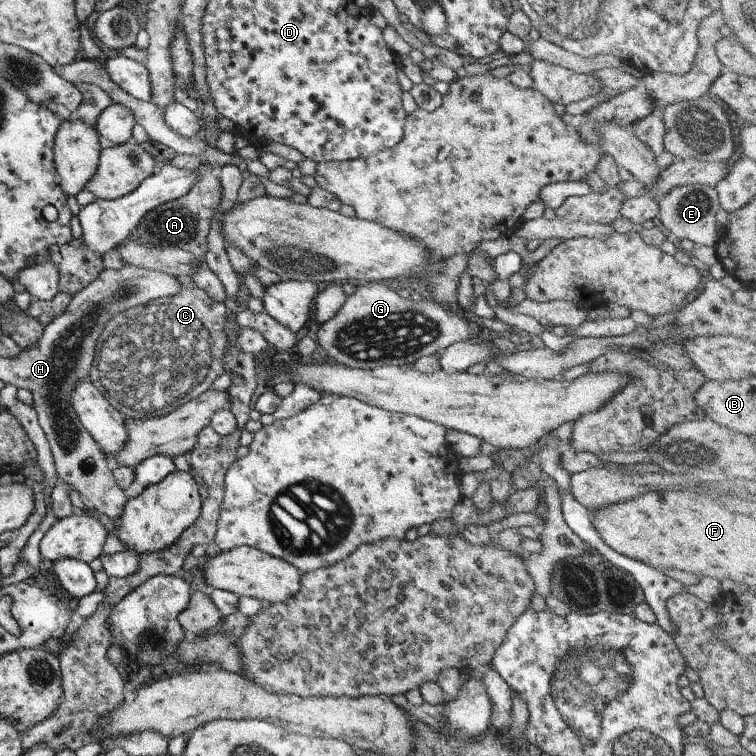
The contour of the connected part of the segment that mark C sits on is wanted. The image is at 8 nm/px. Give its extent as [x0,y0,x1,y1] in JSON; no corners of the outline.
[87,276,230,420]

